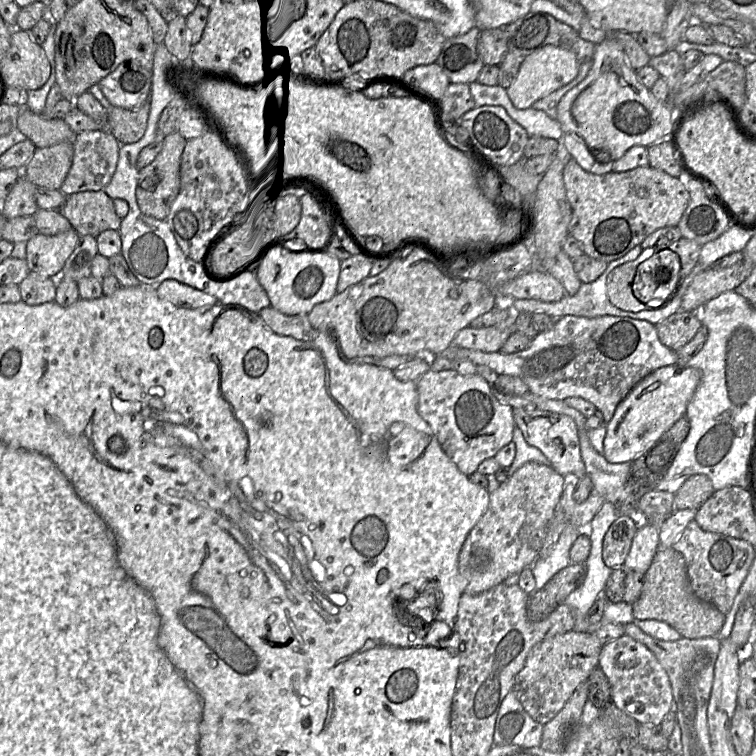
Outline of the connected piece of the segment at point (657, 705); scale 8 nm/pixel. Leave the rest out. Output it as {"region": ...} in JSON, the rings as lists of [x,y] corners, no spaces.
{"region":[[[627,634],[602,647],[599,666],[607,676],[613,703],[639,724],[659,725],[671,709],[673,701],[669,676],[654,653]]]}

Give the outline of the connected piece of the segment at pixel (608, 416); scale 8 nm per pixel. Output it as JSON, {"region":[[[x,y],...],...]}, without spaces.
{"region":[[[572,315],[561,317],[556,320],[551,330],[540,332],[533,338],[527,349],[513,354],[504,354],[501,351],[485,353],[452,345],[437,356],[452,361],[469,360],[476,366],[489,367],[498,375],[518,377],[528,386],[531,393],[548,399],[583,398],[595,405],[606,422],[612,419],[618,404],[642,379],[661,367],[677,363],[676,352],[661,343],[656,325],[646,320],[610,315],[594,318]]]}

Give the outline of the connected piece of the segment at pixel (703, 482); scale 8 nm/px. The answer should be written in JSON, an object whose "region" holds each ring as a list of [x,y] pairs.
{"region":[[[691,475],[674,493],[673,512],[683,509],[698,509],[714,491],[707,475]]]}

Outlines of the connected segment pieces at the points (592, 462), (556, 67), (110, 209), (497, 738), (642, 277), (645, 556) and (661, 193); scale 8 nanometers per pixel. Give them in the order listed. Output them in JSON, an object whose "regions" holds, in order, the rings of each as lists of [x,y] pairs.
{"regions":[[[[587,426],[578,430],[581,455],[586,474],[591,478],[594,489],[607,502],[621,501],[621,494],[630,476],[631,463],[610,463],[603,454],[599,454],[587,439]]],[[[547,45],[524,59],[515,79],[506,89],[507,95],[516,108],[530,108],[535,101],[571,82],[578,72],[579,63],[570,47]]],[[[104,190],[70,194],[59,212],[80,236],[97,237],[107,229],[119,230],[122,222],[116,214],[113,199]]],[[[513,689],[509,691],[496,719],[493,744],[538,747],[541,744],[542,731],[543,725],[525,711],[516,692]]],[[[667,248],[655,252],[637,268],[632,285],[635,297],[643,303],[656,297],[668,299],[677,289],[680,269],[680,258],[675,252]]],[[[640,522],[624,567],[646,573],[659,548],[659,528],[648,522]]],[[[573,158],[564,167],[563,181],[567,200],[572,209],[569,234],[580,244],[585,255],[610,263],[623,257],[659,228],[677,226],[689,203],[685,180],[672,177],[650,165],[624,172],[610,171],[597,175],[585,171]]]]}

